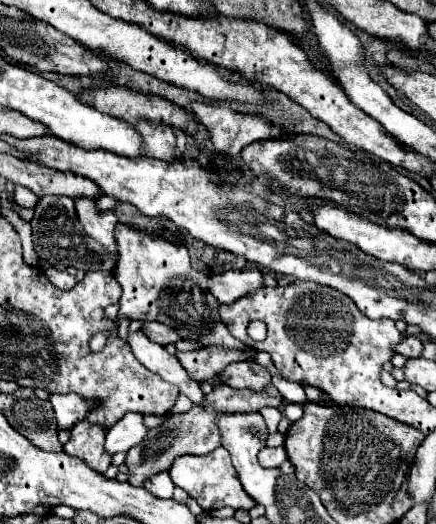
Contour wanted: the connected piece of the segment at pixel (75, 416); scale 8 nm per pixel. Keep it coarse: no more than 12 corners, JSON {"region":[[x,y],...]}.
{"region":[[50,394],[60,430],[86,418],[92,406],[78,394]]}

